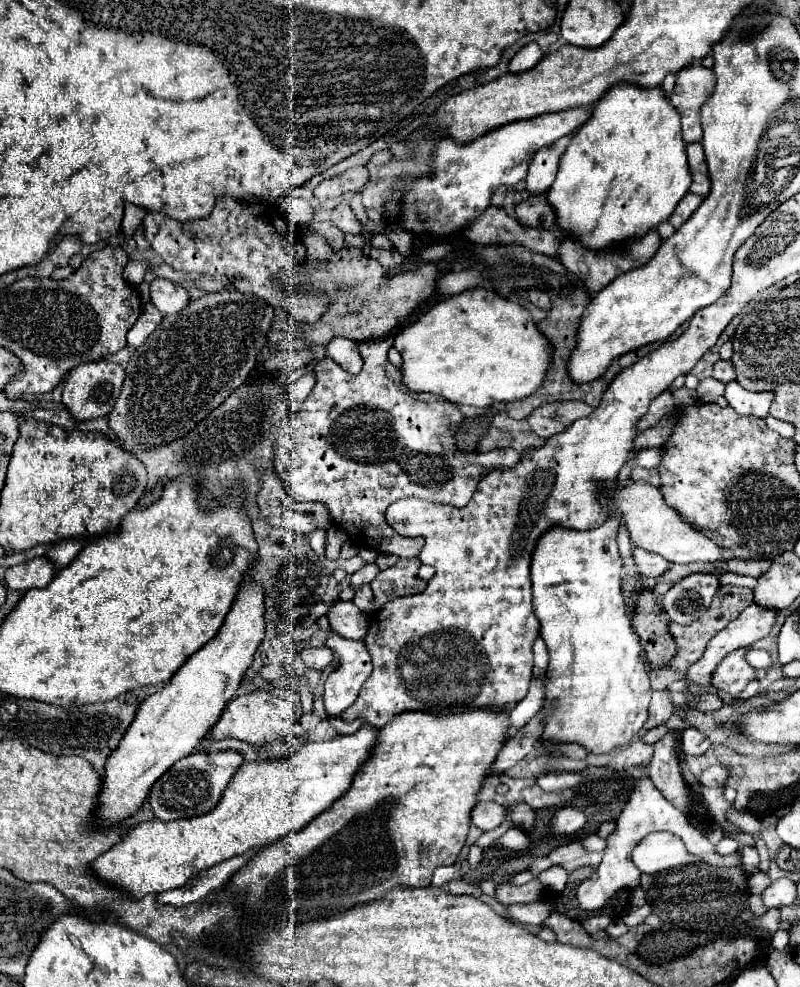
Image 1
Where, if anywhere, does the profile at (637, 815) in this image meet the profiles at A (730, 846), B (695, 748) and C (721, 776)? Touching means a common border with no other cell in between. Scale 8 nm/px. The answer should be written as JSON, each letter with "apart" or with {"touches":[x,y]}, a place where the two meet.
{"A":{"touches":[724,854]},"B":"apart","C":"apart"}

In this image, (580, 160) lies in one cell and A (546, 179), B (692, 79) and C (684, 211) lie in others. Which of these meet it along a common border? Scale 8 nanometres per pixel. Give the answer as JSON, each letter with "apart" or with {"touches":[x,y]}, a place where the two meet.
{"A":{"touches":[559,162]},"B":{"touches":[679,118]},"C":{"touches":[676,206]}}

